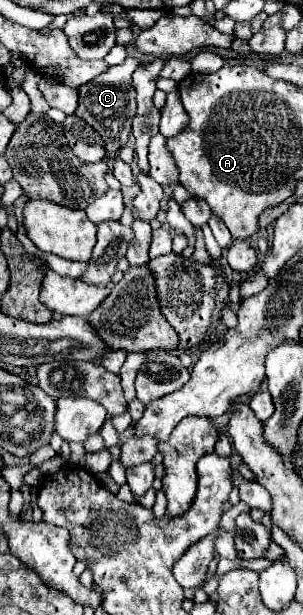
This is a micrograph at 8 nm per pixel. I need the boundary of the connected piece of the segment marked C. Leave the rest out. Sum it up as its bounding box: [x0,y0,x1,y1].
[74,56,140,160]

